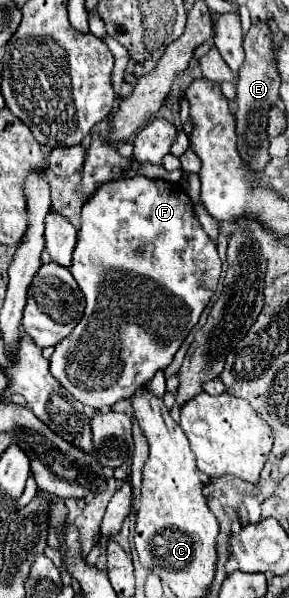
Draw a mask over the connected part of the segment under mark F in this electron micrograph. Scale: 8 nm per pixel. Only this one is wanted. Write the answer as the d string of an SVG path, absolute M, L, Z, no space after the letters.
M137 175L109 181L87 199L69 271L85 295L85 313L77 327L55 345L51 375L77 401L101 409L121 399L131 399L157 371L171 365L217 289L221 259L215 243L201 229L187 191L179 183Z

